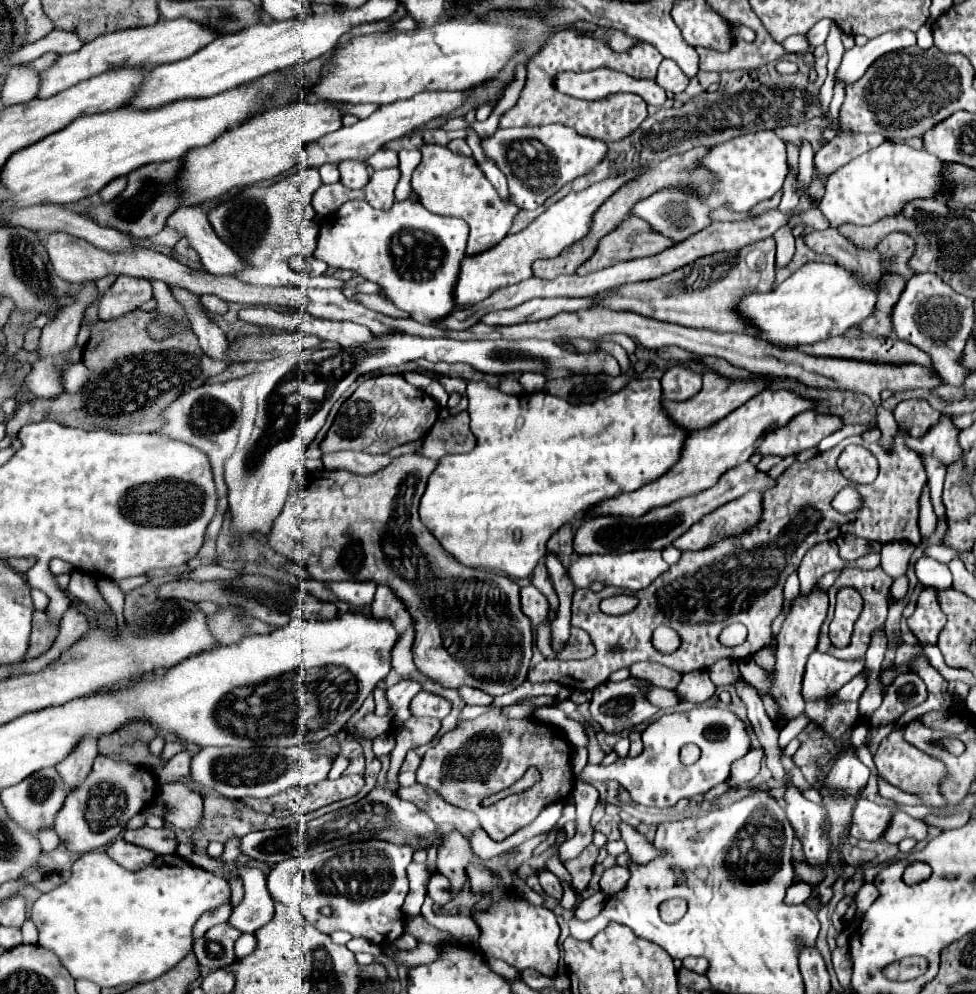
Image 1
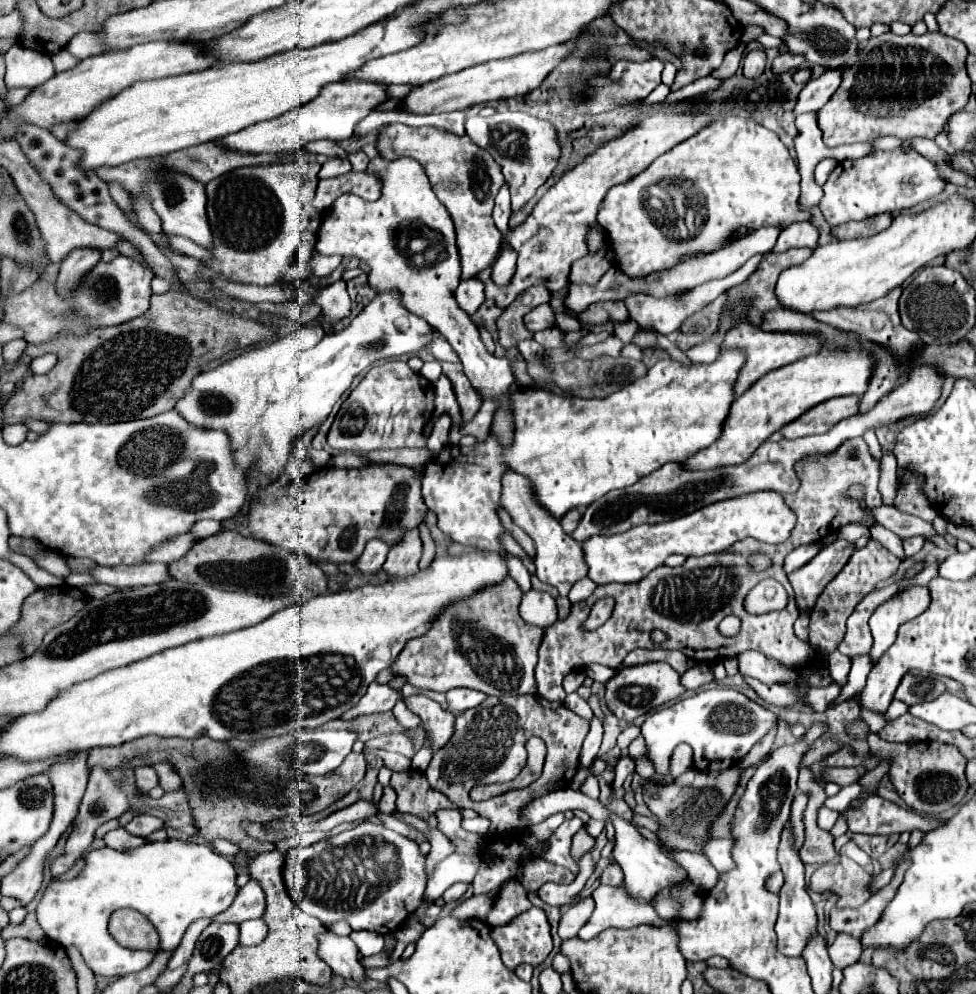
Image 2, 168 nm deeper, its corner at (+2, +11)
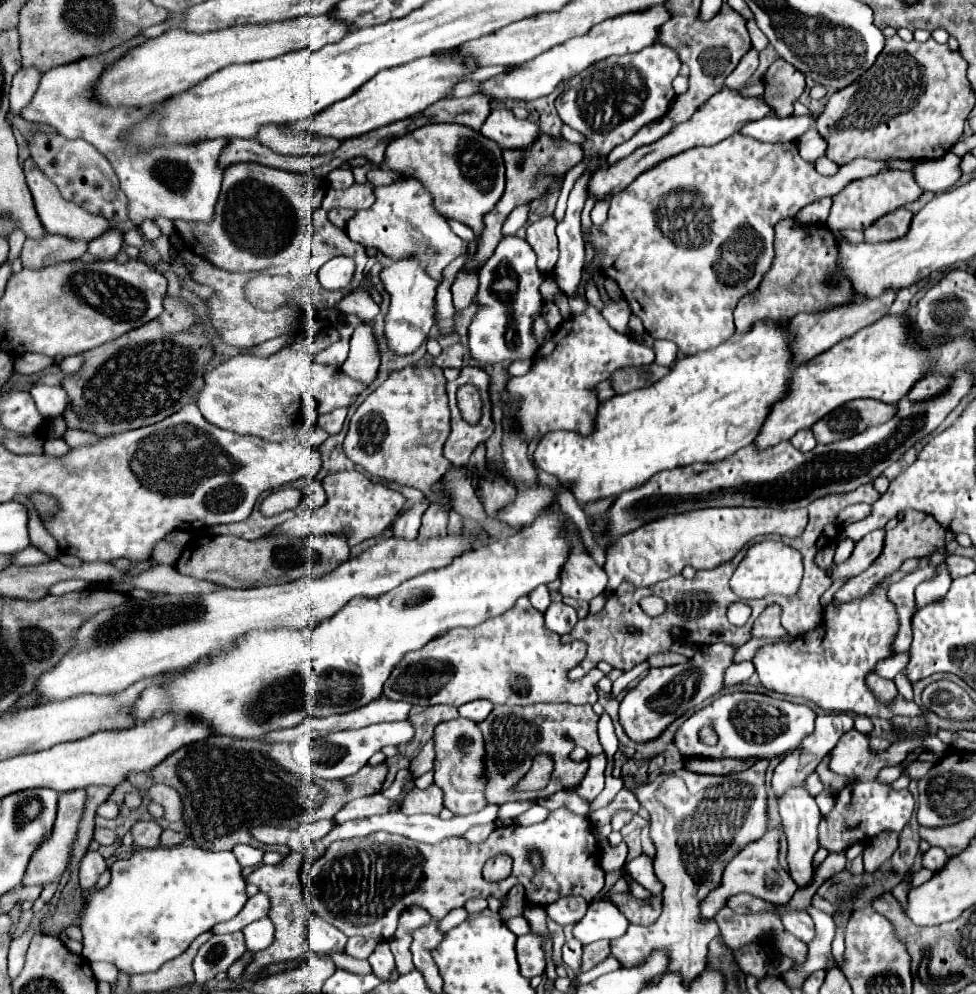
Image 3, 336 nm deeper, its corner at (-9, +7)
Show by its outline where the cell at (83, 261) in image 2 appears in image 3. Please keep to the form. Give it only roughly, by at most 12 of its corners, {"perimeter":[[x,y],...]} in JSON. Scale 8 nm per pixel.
{"perimeter":[[108,231],[88,245],[98,261],[118,255],[122,235]]}

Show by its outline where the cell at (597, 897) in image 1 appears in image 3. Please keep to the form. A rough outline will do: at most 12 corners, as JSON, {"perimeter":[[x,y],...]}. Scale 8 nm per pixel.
{"perimeter":[[576,939],[562,947],[564,963],[580,973],[582,945]]}

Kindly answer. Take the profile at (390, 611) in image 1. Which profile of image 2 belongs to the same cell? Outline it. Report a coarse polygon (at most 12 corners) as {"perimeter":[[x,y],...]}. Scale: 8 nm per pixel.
{"perimeter":[[411,529],[391,547],[383,569],[391,577],[419,569],[423,543]]}

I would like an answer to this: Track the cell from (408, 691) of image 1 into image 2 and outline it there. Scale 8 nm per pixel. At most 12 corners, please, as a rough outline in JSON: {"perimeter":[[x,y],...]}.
{"perimeter":[[371,683],[355,707],[339,719],[391,711],[399,693],[389,685]]}

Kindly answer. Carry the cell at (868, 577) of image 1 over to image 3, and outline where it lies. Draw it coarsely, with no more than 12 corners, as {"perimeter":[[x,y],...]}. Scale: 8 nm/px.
{"perimeter":[[906,511],[884,549],[848,579],[834,605],[866,597],[908,557],[944,547],[944,529],[928,513]]}

